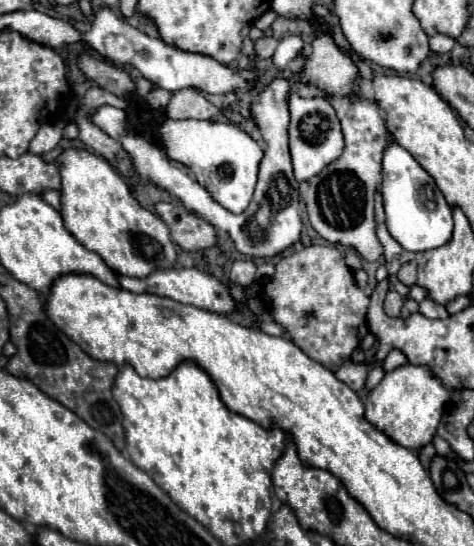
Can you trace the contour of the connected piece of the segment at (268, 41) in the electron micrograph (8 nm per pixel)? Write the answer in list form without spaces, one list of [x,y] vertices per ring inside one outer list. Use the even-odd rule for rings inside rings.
[[[263,36],[255,42],[255,52],[261,56],[261,58],[271,58],[275,48],[277,48],[279,40],[275,36]]]

